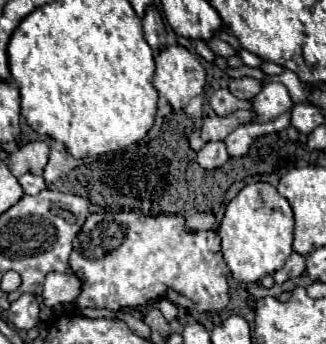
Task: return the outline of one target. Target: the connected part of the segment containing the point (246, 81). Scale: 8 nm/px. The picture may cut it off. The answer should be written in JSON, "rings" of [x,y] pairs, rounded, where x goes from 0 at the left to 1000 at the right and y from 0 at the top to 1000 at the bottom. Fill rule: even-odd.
{"rings":[[[733,224],[733,230],[702,230],[696,259],[733,288],[776,288],[782,270],[794,270],[801,241],[776,224]]]}

